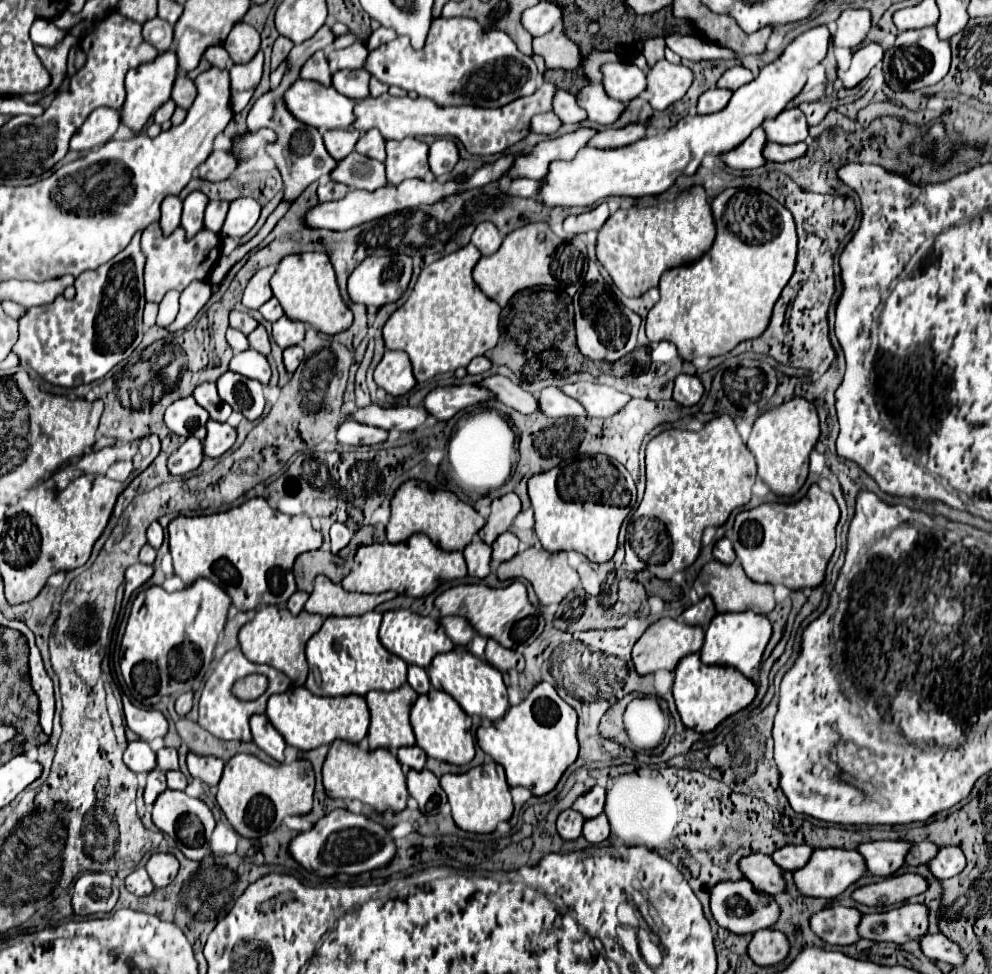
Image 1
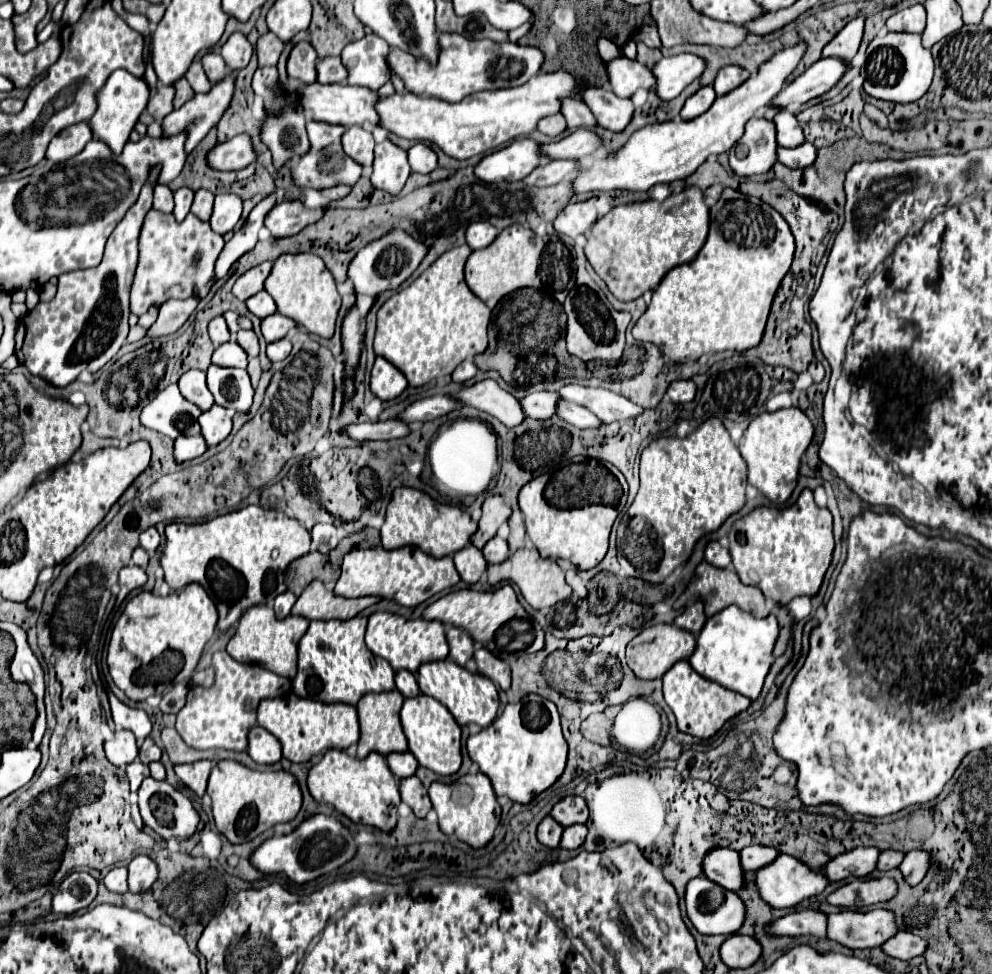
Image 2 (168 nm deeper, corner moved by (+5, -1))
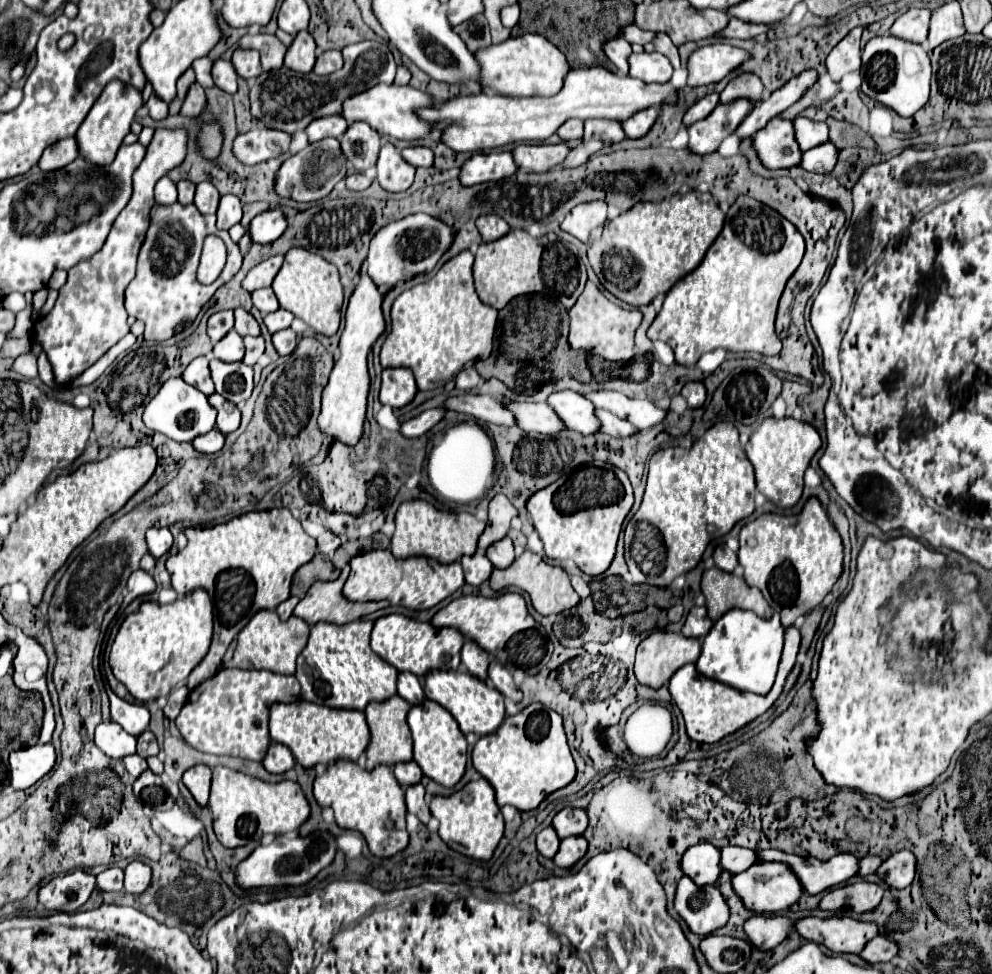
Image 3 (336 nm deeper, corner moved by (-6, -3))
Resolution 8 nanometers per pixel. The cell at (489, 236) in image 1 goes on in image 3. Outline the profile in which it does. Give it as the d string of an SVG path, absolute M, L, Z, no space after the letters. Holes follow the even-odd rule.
M482 215L482 217L478 217L476 225L478 225L478 231L484 241L496 241L510 231L508 223L500 215Z

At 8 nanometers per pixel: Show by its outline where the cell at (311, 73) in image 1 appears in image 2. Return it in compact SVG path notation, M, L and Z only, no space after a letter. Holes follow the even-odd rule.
M297 43L287 61L287 73L299 83L317 81L317 53L311 43Z

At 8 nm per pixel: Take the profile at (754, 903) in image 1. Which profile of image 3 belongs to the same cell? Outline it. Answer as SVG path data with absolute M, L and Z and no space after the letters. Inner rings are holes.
M682 877L676 883L674 909L686 921L688 929L698 935L710 935L728 921L728 905L714 885L696 887L692 879Z

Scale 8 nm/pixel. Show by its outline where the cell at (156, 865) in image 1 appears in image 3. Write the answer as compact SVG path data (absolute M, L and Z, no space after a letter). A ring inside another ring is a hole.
M132 861L124 869L124 891L126 893L142 893L148 889L152 877L152 869L142 861Z

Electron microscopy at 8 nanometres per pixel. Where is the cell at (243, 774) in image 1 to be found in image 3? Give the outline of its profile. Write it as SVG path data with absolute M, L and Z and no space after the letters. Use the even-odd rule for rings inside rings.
M228 767L212 769L212 791L208 809L214 817L214 833L224 847L240 847L252 839L260 839L266 833L282 835L288 831L296 831L310 815L310 805L298 783L264 783L256 777Z

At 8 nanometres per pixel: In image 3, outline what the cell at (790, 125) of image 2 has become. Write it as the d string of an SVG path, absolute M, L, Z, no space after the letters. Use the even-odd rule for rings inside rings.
M796 117L794 127L796 127L796 141L802 151L808 151L808 149L818 147L828 141L828 125L826 123L816 123L806 117Z

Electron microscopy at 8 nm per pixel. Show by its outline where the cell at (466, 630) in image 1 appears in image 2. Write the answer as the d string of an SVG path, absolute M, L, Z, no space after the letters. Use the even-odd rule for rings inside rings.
M447 627L447 643L449 643L449 657L459 663L465 665L471 657L473 657L473 639L469 637L469 633L465 633L461 627Z

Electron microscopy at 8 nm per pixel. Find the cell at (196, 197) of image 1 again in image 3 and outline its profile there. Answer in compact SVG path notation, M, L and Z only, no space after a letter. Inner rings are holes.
M178 181L176 187L178 187L178 201L180 203L192 203L192 195L194 195L196 185L190 181Z

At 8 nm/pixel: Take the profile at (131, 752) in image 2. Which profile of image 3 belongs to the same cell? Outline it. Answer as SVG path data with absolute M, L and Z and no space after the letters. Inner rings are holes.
M102 721L94 731L94 743L112 759L136 753L136 737L128 735L118 723Z

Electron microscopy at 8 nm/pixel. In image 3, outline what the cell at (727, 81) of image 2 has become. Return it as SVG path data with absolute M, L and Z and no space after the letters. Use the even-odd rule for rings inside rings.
M742 73L734 77L726 89L720 93L720 103L732 103L736 99L748 99L750 103L758 103L762 99L762 83L758 75L752 73Z

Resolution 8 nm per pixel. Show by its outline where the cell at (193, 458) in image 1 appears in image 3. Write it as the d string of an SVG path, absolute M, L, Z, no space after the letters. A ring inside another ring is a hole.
M212 429L208 431L206 435L200 435L192 441L192 445L196 447L196 451L204 453L204 455L212 455L212 453L218 453L224 445L224 435L220 435L218 429Z

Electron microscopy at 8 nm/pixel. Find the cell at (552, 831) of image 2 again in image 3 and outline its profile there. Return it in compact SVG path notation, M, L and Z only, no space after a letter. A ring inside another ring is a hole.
M546 827L538 833L536 837L536 849L544 855L544 857L554 857L556 851L558 851L558 845L560 845L560 839L556 839L556 831L552 831L552 827Z

